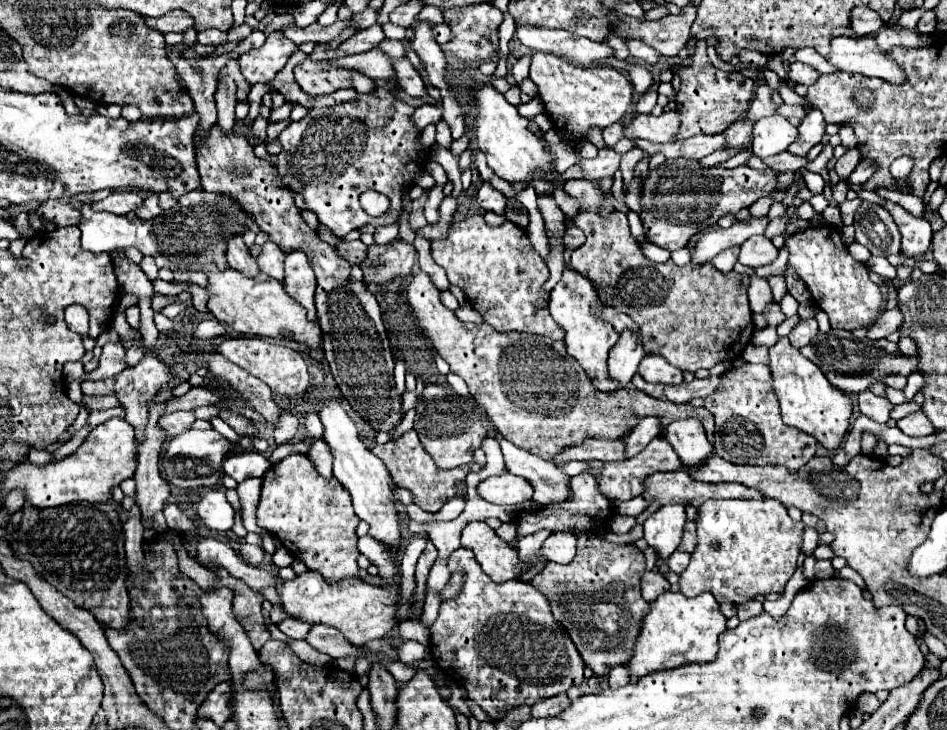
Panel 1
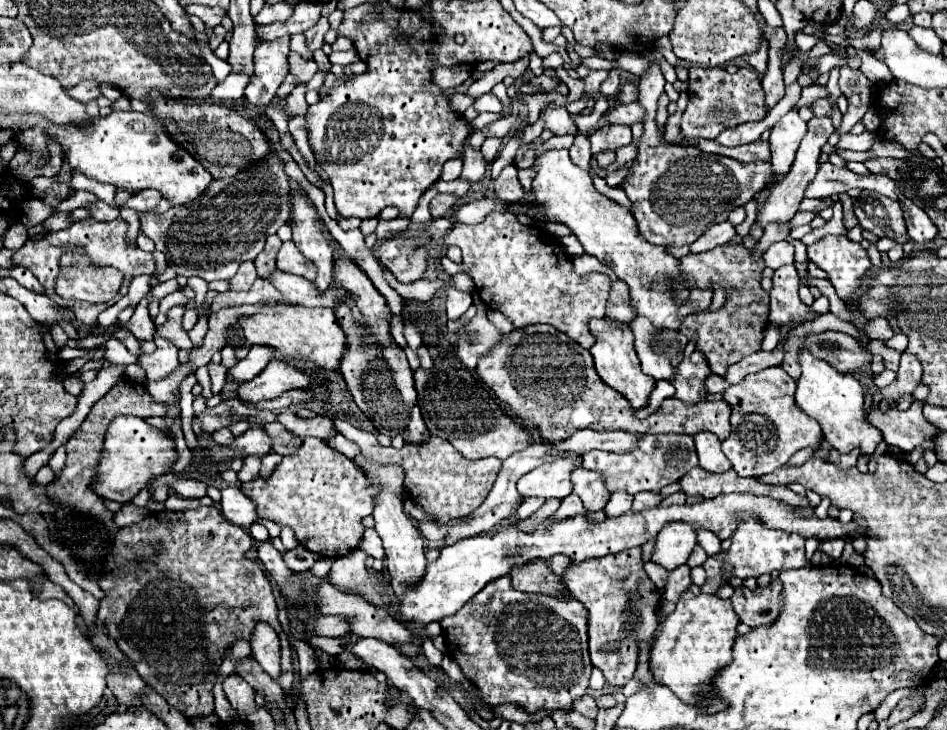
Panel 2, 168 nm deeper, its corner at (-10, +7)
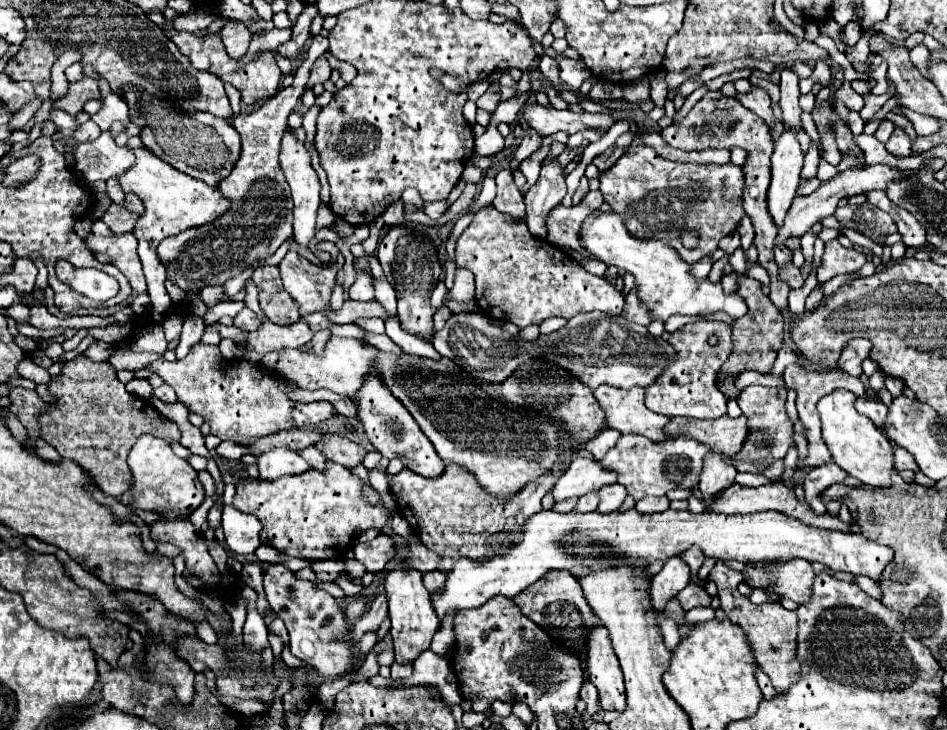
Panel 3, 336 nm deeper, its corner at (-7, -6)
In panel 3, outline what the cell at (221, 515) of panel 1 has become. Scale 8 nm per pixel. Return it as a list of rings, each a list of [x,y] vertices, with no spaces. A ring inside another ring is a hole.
[[[233,505],[223,507],[223,531],[225,531],[225,543],[233,553],[247,555],[261,545],[259,519],[255,519],[255,515],[235,509]]]

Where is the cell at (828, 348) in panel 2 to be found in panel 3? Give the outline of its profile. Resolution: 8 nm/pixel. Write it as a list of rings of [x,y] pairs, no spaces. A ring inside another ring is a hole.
[[[783,343],[781,349],[779,349],[779,353],[777,353],[777,359],[775,359],[775,363],[773,363],[771,371],[769,371],[769,375],[783,377],[783,371],[785,371],[787,365],[797,365],[797,353],[789,345]]]

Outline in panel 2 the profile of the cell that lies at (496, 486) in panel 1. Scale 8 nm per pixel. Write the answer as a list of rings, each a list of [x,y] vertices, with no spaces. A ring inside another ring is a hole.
[[[558,458],[550,464],[542,464],[518,480],[518,492],[522,496],[542,498],[566,498],[572,492],[570,474],[582,466],[582,458]]]

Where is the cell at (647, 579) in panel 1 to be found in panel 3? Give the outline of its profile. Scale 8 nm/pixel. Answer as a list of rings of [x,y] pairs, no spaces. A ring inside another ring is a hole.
[[[693,581],[683,591],[677,593],[677,599],[679,599],[683,611],[689,611],[699,605],[711,605],[711,595],[705,593],[705,589]]]

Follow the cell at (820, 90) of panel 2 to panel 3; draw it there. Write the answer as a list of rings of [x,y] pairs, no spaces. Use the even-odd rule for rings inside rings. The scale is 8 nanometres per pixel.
[[[847,81],[835,91],[833,101],[841,101],[845,107],[849,107],[849,109],[853,109],[853,111],[861,111],[861,107],[863,107],[863,97],[857,95],[857,93],[849,87]]]

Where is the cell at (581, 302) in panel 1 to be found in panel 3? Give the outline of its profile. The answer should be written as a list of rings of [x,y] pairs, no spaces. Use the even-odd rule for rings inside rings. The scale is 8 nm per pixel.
[[[599,385],[593,393],[607,415],[609,427],[621,431],[623,435],[639,433],[653,441],[667,439],[663,435],[663,427],[669,417],[661,417],[647,409],[643,387],[621,389],[613,385]]]

